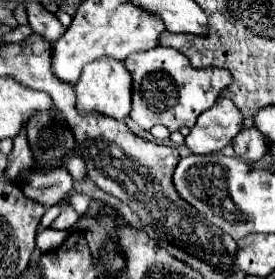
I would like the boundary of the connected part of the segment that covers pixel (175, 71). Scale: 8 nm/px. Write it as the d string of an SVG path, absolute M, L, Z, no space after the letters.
M163 45L149 51L131 53L125 63L133 75L133 107L129 115L143 129L151 129L153 125L165 125L169 131L179 131L181 127L191 129L197 117L213 107L219 95L233 81L233 75L227 69L195 69L181 51Z

